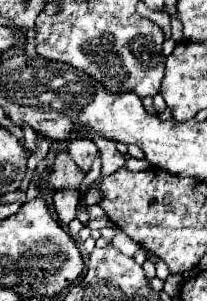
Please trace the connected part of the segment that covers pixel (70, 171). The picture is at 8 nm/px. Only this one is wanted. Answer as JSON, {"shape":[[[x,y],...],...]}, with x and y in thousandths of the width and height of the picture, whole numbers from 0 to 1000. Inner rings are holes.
{"shape":[[[304,498],[304,505],[275,512],[266,545],[237,558],[227,625],[246,625],[246,631],[304,631],[304,625],[343,618],[362,631],[391,631],[401,591],[411,591],[411,571],[382,565],[382,551],[353,538],[343,512]]]}

